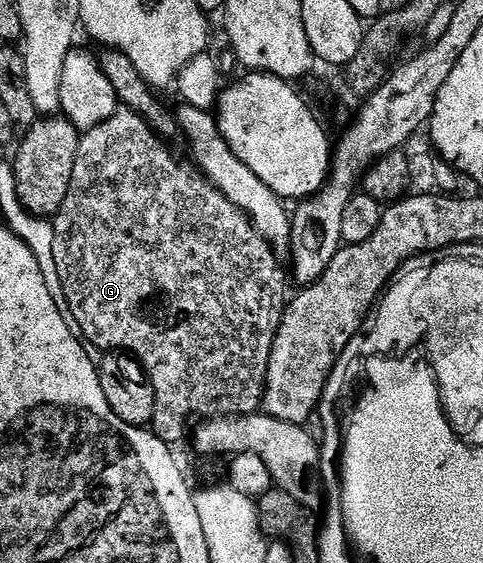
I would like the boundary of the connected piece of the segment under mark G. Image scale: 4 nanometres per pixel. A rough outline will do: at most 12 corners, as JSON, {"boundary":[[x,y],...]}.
{"boundary":[[140,114],[84,131],[51,221],[151,432],[262,409],[287,274]]}

